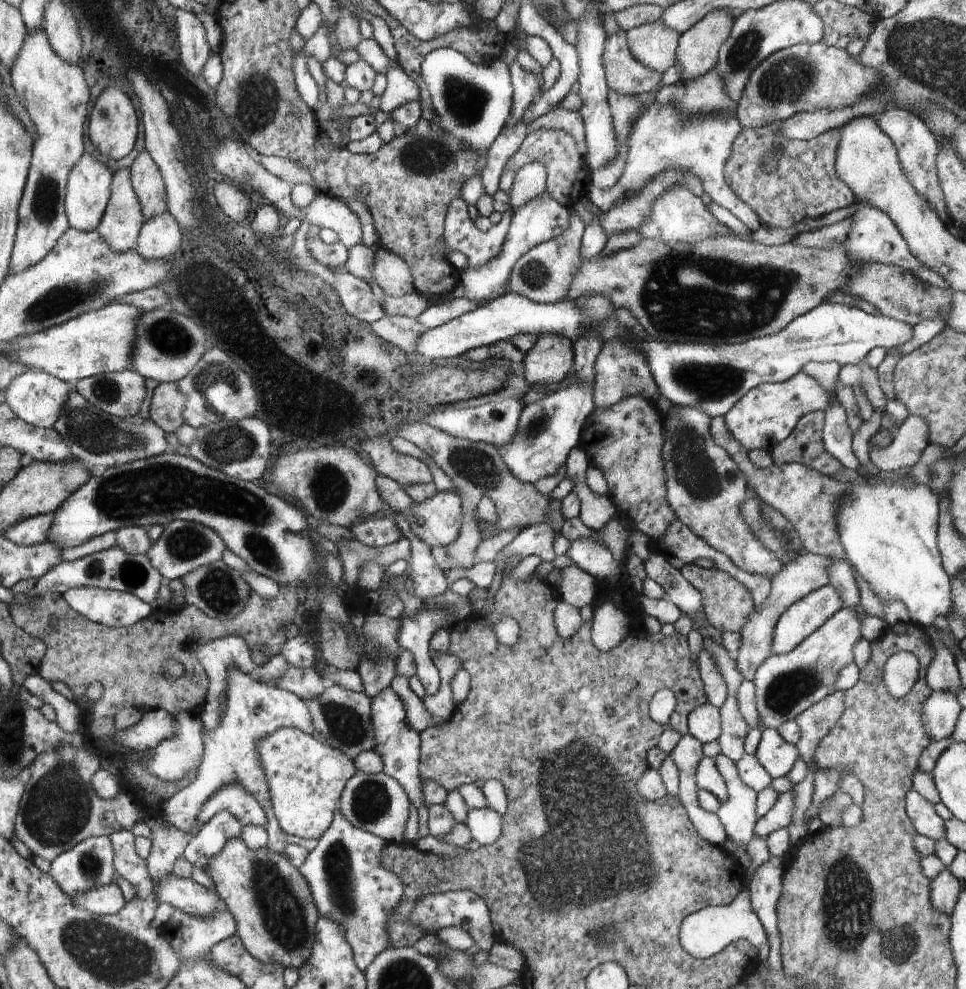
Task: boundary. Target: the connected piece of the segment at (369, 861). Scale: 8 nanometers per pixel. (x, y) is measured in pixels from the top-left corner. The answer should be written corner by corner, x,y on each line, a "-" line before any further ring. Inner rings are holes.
338,808
330,828
324,832
322,838
319,838
318,845
310,851
306,862
297,868
308,883
308,888
312,890
314,906
319,916
332,918
344,928
344,938
350,944
354,962
361,971
366,970
370,962
388,948
390,938
388,938
386,922
396,906
400,906
400,896
404,894
404,886
400,878
396,878
396,874
392,874
380,864
380,856
386,845
387,842
379,836
352,826

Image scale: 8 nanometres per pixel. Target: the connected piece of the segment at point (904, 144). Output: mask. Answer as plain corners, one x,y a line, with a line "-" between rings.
892,108
892,110
882,111
872,115
874,122
880,126
880,130
890,137
890,140
896,146
900,166
902,172
906,174
908,182
914,186
914,190
919,196
926,198
933,205
936,214
945,225
950,224
950,214
946,208
946,200
944,200
944,192
938,180
938,172
936,168
936,156
938,156
937,138
930,132
930,128
926,126
925,120
920,120
916,114
912,114
910,109
902,110
901,108

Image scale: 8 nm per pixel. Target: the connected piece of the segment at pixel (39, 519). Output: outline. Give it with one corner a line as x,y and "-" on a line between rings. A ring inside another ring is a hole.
53,513
26,518
14,526
9,526
5,537
18,546
34,546
46,542
52,520
54,520

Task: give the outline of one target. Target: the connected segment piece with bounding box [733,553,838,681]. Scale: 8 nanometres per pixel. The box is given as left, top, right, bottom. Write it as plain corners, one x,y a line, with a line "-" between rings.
801,553
793,560
789,560
786,566
774,576
770,585
770,596
762,602
762,606
755,606
754,612
746,618
744,626
740,628
740,636
742,636
742,646
738,648
734,657
735,666
738,672
747,681
753,681
756,670
766,662
766,658
771,655
773,630
784,611
792,606
798,600
802,600
804,596
828,585
828,572
826,566
830,564
830,560
838,560
838,558
830,558
830,556
820,556
812,553

